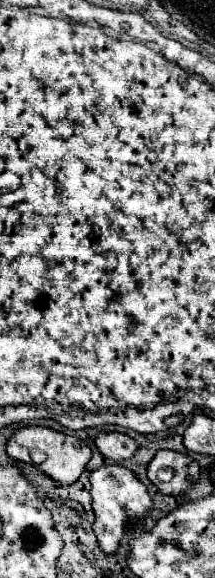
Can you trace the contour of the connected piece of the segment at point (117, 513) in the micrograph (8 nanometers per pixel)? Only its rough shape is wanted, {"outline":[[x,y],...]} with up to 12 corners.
{"outline":[[124,466],[90,474],[94,532],[116,554],[134,518],[152,510],[146,486]]}

